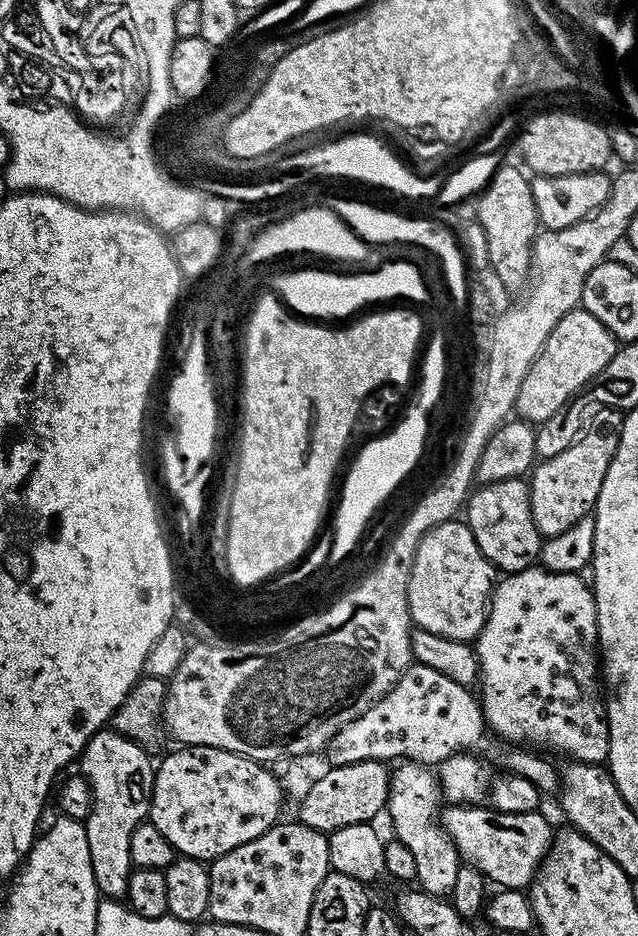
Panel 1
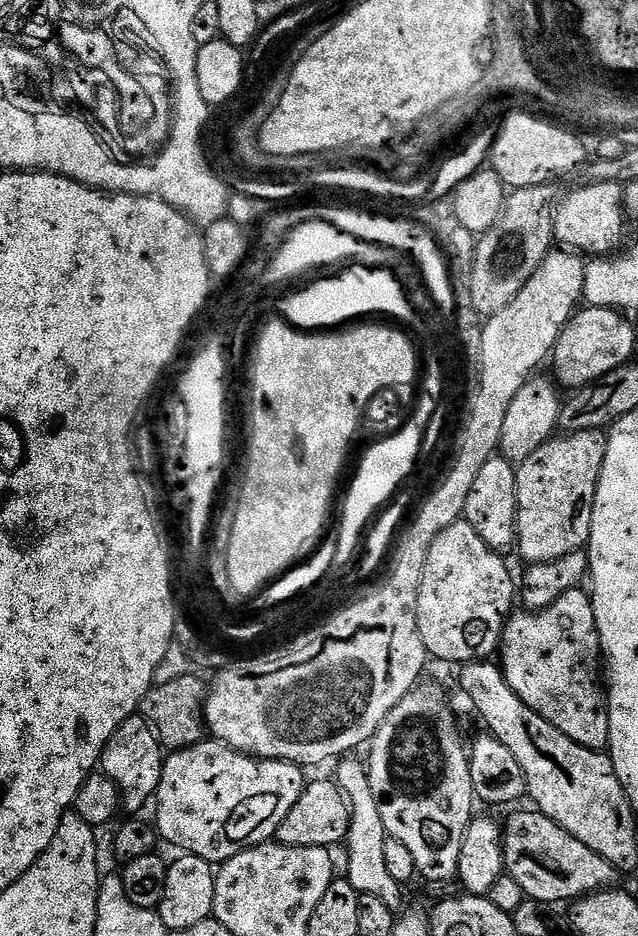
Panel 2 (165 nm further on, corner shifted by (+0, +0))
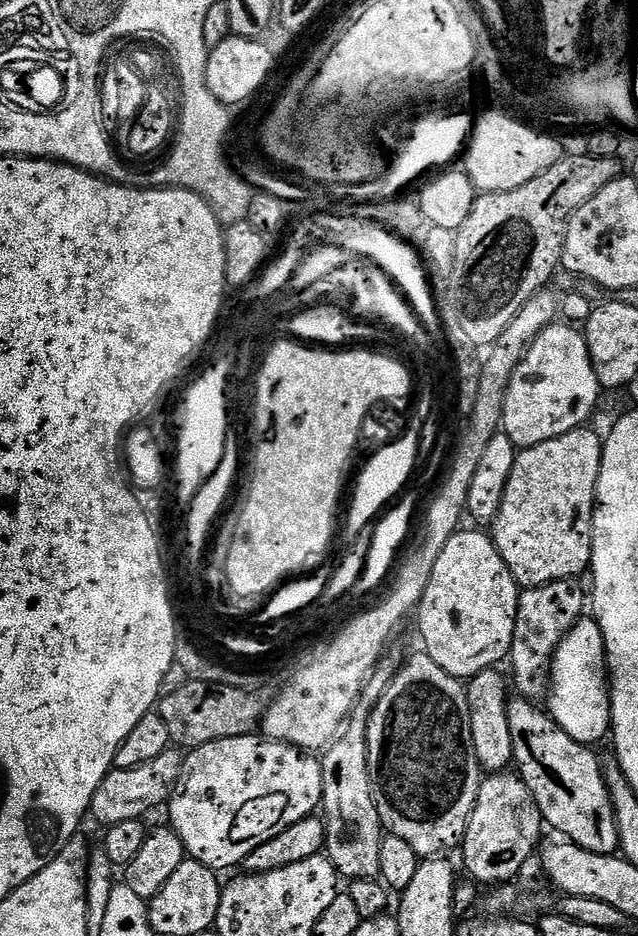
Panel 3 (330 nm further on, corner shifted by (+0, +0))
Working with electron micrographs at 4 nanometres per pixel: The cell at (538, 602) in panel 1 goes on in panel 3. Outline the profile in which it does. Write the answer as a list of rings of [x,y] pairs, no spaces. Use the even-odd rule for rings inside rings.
[[[595,619],[577,620],[556,648],[556,655],[552,657],[550,695],[547,700],[546,708],[552,721],[563,732],[570,734],[574,742],[596,746],[603,736],[605,739],[611,733],[612,694],[608,662],[604,655],[604,635]]]

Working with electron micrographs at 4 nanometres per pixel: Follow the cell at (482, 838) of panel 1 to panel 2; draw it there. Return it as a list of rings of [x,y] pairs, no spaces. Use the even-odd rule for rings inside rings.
[[[538,810],[516,812],[503,827],[506,872],[516,879],[523,895],[543,904],[559,905],[559,900],[579,901],[581,898],[613,887],[618,869],[590,850],[565,828],[558,826]]]

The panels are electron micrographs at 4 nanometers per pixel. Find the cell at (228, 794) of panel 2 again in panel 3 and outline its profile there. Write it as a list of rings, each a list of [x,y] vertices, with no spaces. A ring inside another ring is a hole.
[[[253,734],[222,738],[191,749],[185,755],[184,769],[172,789],[166,811],[172,819],[170,827],[182,838],[184,851],[191,859],[209,866],[240,866],[250,850],[258,850],[262,842],[270,842],[270,838],[282,834],[294,822],[313,815],[321,807],[323,794],[322,763],[313,753]]]

